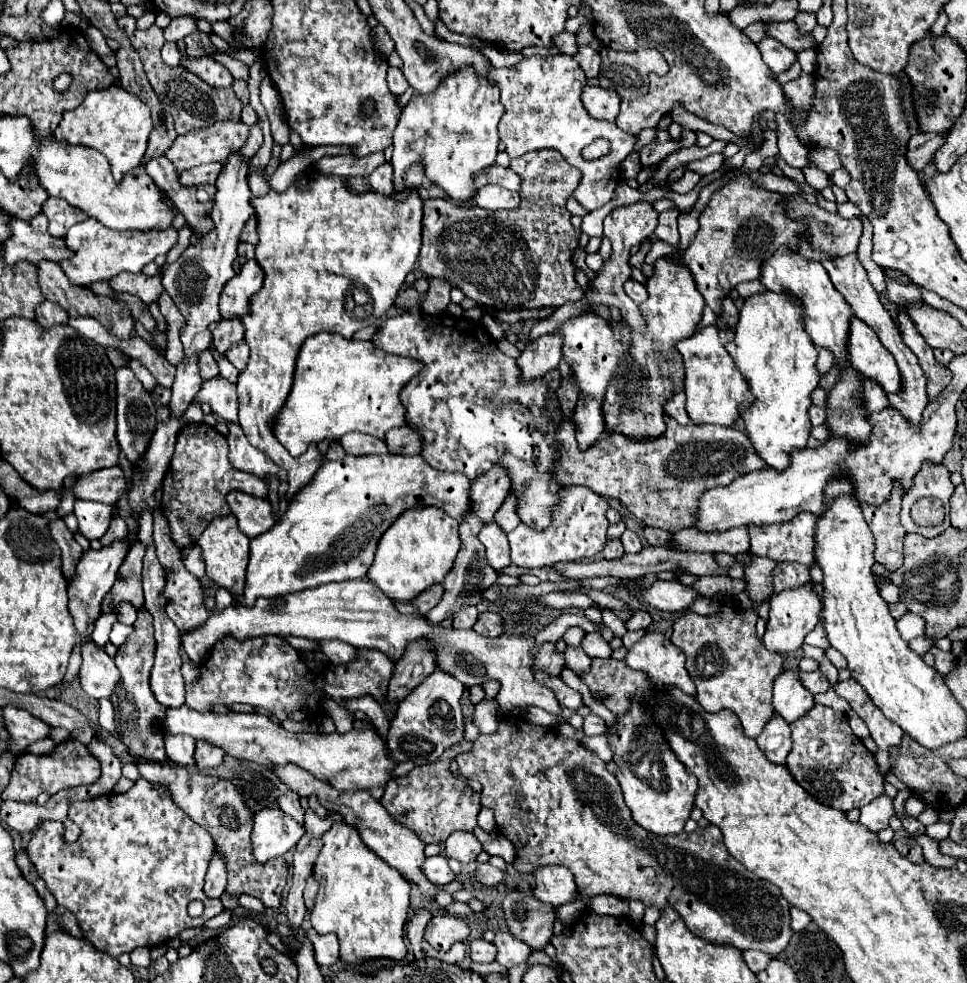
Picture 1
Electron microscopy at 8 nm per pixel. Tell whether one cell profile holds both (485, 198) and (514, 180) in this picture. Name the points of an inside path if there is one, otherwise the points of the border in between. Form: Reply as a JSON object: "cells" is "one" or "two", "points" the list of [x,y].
{"cells":"two","points":[[476,191],[480,190],[482,187],[485,187],[486,185],[494,184],[499,185],[500,187],[504,187],[504,189],[513,192],[519,192]]}

